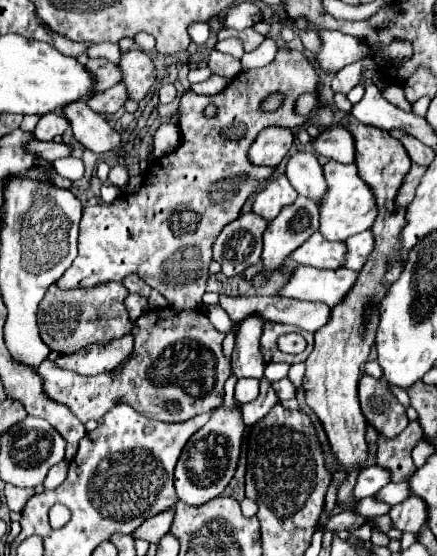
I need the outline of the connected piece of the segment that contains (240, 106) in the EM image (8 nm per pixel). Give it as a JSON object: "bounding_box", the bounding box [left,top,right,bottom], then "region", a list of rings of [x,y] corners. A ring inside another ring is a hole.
{"bounding_box":[57,50,335,310],"region":[[[279,50],[275,60],[263,68],[257,70],[243,70],[239,72],[227,86],[215,96],[199,96],[195,92],[185,92],[181,96],[181,142],[179,146],[161,156],[155,158],[147,172],[145,180],[139,186],[137,192],[121,194],[111,204],[97,204],[97,206],[85,206],[83,218],[81,218],[81,234],[79,234],[79,256],[75,258],[73,266],[63,274],[63,278],[57,282],[61,290],[73,290],[73,288],[93,288],[105,282],[121,282],[129,274],[137,274],[143,278],[153,290],[157,290],[161,296],[165,296],[171,310],[195,310],[201,306],[201,296],[205,294],[205,286],[209,280],[209,264],[213,260],[213,242],[221,234],[223,226],[233,222],[245,200],[263,184],[265,178],[273,174],[273,168],[253,166],[247,160],[247,150],[253,144],[253,138],[263,128],[279,126],[279,128],[297,128],[305,126],[309,120],[317,120],[325,128],[329,128],[335,122],[335,114],[329,106],[319,104],[317,110],[309,118],[301,118],[295,114],[293,104],[299,94],[315,92],[317,90],[317,72],[311,66],[311,62],[297,50]],[[271,94],[283,94],[283,104],[273,110],[265,112],[261,108],[261,102]],[[213,104],[217,108],[213,118],[205,116],[205,106]]]}

